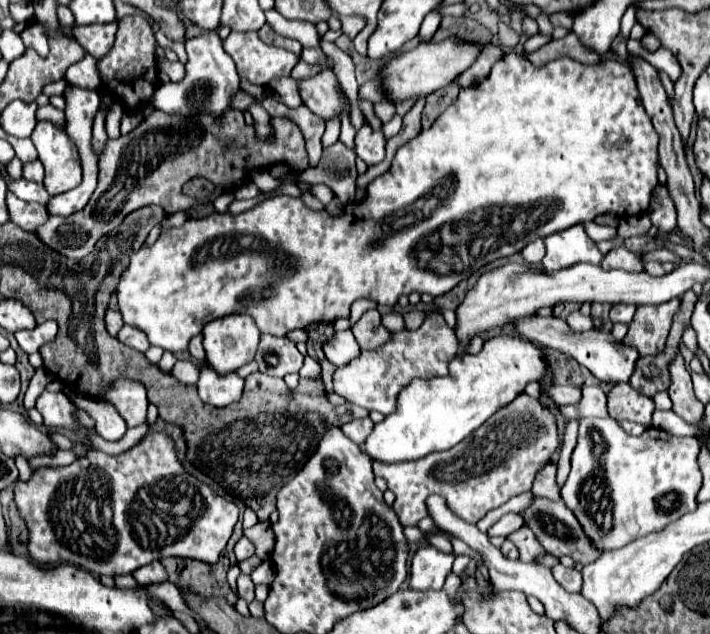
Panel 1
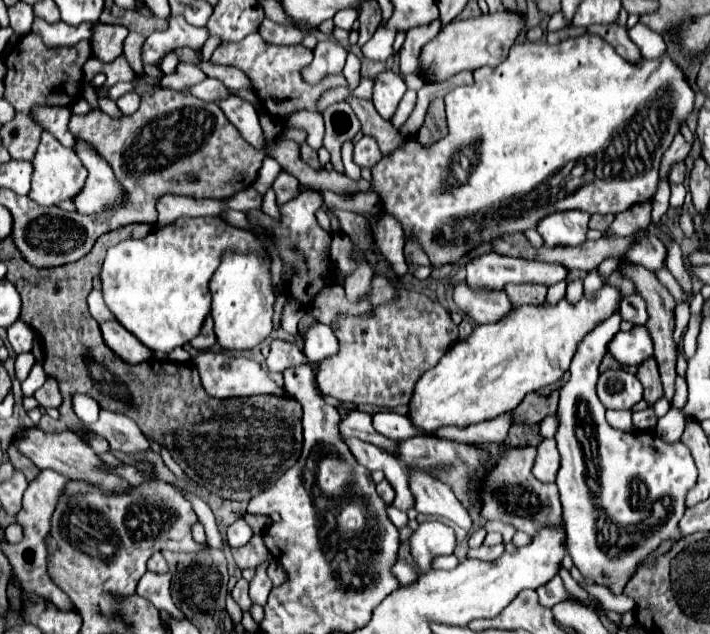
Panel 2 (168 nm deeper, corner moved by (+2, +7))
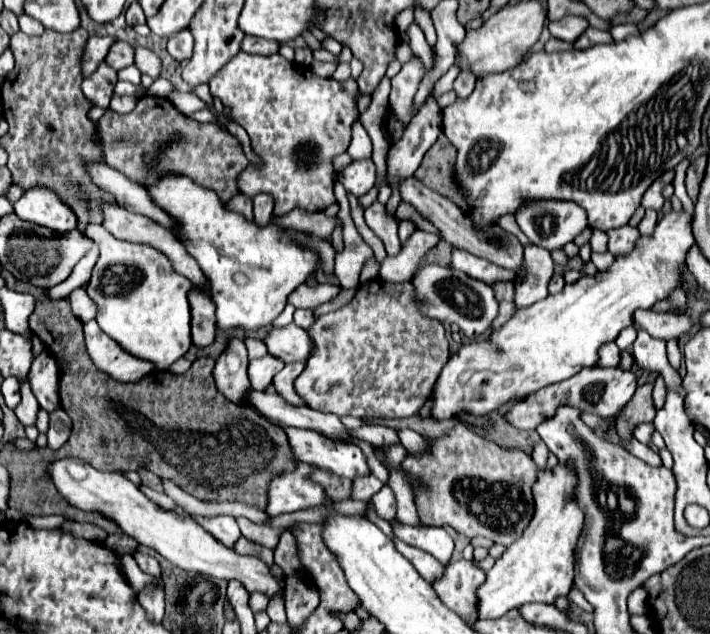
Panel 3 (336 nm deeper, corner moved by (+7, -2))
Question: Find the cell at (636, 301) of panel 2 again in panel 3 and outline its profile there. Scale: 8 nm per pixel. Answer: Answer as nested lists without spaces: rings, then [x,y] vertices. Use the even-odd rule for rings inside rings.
[[[636,311],[634,325],[638,329],[648,331],[652,337],[658,339],[680,339],[682,335],[690,333],[694,321],[688,315],[674,315],[674,313],[656,313],[656,311]]]

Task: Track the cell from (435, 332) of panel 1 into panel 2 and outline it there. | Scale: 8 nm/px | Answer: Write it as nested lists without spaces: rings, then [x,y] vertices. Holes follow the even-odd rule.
[[[397,282],[395,288],[399,300],[377,306],[373,318],[341,316],[333,324],[341,348],[339,354],[319,362],[317,382],[323,394],[353,404],[375,404],[381,408],[405,406],[419,376],[433,368],[447,348],[457,342],[457,326],[449,310],[425,294],[403,290]]]

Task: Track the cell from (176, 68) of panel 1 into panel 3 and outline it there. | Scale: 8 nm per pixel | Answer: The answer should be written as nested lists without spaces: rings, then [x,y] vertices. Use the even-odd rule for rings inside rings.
[[[260,193],[252,198],[254,220],[260,227],[266,226],[273,215],[274,199],[271,195]]]

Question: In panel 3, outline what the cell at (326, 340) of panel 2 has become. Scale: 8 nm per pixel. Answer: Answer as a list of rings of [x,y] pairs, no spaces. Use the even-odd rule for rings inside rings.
[[[290,323],[282,329],[272,329],[266,339],[264,345],[268,347],[268,353],[282,359],[284,363],[290,361],[306,361],[310,351],[312,351],[312,341],[306,333],[306,329]]]

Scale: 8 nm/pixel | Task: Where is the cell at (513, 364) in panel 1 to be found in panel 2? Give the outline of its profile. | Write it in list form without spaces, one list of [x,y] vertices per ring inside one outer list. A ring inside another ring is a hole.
[[[603,284],[601,290],[593,300],[581,298],[575,306],[569,304],[565,298],[557,306],[517,306],[511,316],[495,322],[495,324],[483,324],[473,330],[473,334],[465,340],[457,340],[445,356],[439,360],[439,364],[431,370],[427,370],[415,384],[413,396],[409,400],[409,420],[411,424],[423,434],[431,436],[443,426],[457,426],[465,428],[471,424],[479,424],[485,420],[493,420],[507,410],[517,408],[517,404],[525,398],[525,394],[535,392],[547,384],[557,382],[567,370],[573,360],[577,344],[583,340],[583,336],[595,328],[599,322],[609,318],[613,312],[619,310],[621,292],[609,284]]]

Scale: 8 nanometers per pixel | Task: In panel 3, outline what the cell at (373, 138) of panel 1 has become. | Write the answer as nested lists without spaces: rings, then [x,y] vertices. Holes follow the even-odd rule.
[[[362,159],[362,161],[354,161],[352,165],[348,165],[340,173],[340,181],[346,187],[346,191],[352,193],[354,197],[360,199],[362,195],[366,195],[376,183],[376,167],[372,159]]]

